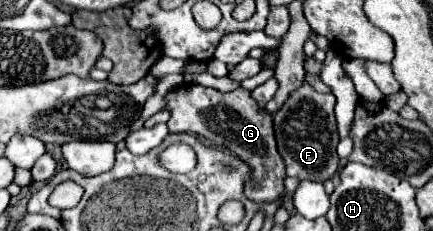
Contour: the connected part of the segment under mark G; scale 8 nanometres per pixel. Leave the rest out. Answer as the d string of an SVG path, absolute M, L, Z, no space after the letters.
M181 84L173 92L167 94L167 108L171 110L171 118L167 122L169 132L189 132L189 134L209 138L217 146L229 148L235 156L239 156L245 164L251 166L253 174L245 184L245 196L249 196L251 200L257 200L257 202L269 202L269 200L277 200L283 194L285 166L283 166L283 160L277 152L277 144L275 144L275 136L273 136L273 120L271 120L271 114L267 114L249 96L249 90L237 88L233 92L223 94L223 92L217 92L215 88L207 88L207 86L199 86L199 84Z

